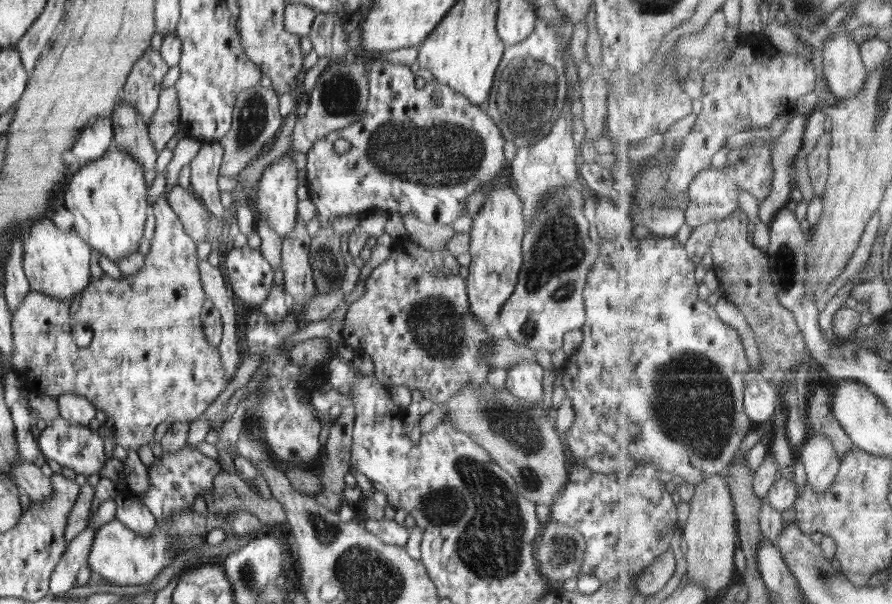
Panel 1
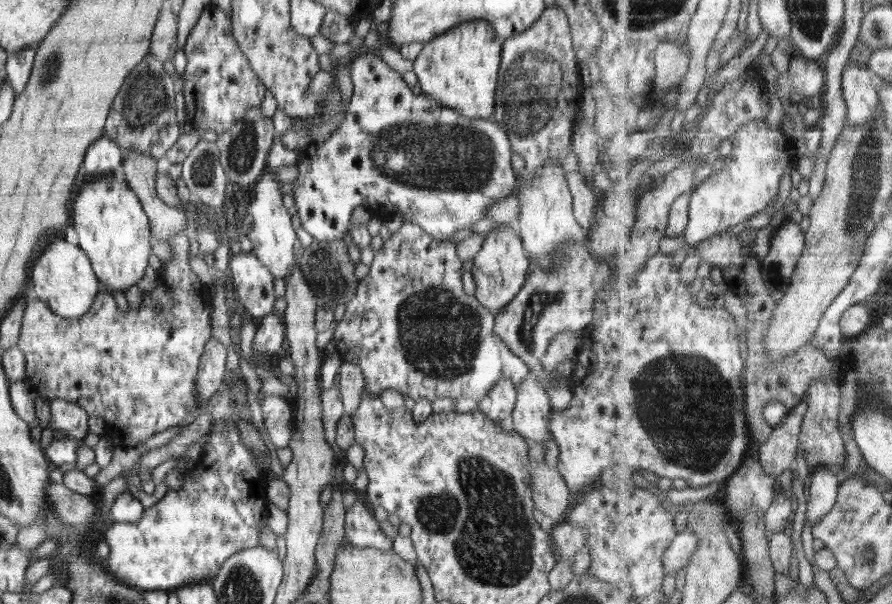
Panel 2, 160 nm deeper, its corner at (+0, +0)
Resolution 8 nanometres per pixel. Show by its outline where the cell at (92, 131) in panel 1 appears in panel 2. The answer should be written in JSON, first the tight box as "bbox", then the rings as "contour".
{"bbox":[80,134,123,180],"contour":[[[103,134],[98,141],[88,147],[84,161],[80,166],[82,172],[88,175],[88,180],[112,175],[122,166],[123,155],[116,143]]]}

